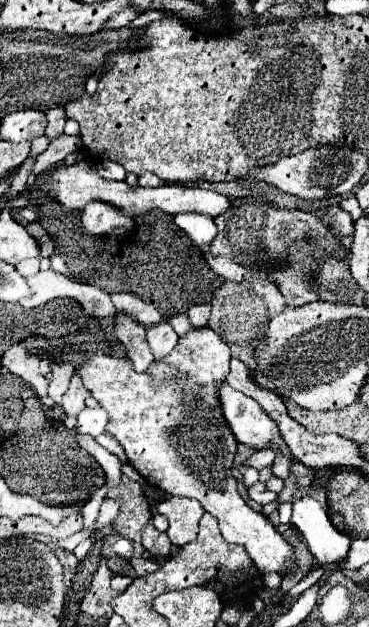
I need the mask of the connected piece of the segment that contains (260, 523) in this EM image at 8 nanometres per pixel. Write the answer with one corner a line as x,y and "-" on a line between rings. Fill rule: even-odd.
210,327
192,329
188,335
180,337
174,351
166,355
162,361
172,369
182,373
182,381
178,385
154,385
150,381
150,373
134,371
130,359
116,359
104,353
86,353
80,365
76,367
76,375
80,375
86,389
94,393
94,399
106,409
110,421
106,425
106,433
112,435
126,451
128,463
154,487
182,497
194,497
202,503
204,511
212,513
218,523
222,537
228,543
242,545
260,573
278,573
282,577
294,575
298,571
298,561
294,557
294,547
274,529
274,525
260,513
252,511
242,495
238,493
236,479
232,475
232,461
238,451
238,441
234,441
234,433
226,425
222,417
222,409
218,409
218,381
226,381
226,373
230,373
230,349
214,333

